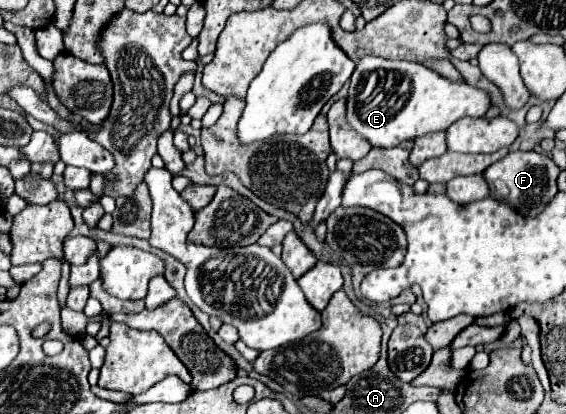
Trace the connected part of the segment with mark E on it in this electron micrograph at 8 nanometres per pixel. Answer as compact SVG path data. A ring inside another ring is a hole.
M365 56L349 80L347 122L371 146L395 148L405 140L447 130L459 118L485 116L489 106L487 92L465 82L451 82L419 62Z

